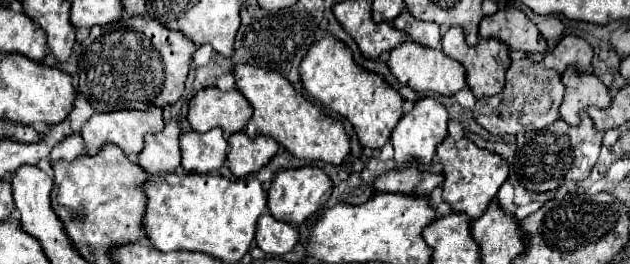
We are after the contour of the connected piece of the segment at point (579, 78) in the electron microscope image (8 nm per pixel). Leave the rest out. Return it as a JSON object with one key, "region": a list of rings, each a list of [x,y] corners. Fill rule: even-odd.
{"region":[[[567,67],[567,71],[561,75],[561,81],[565,85],[565,95],[559,107],[559,115],[567,125],[577,125],[579,111],[589,105],[599,109],[609,107],[611,95],[593,73],[581,73],[575,67]]]}

